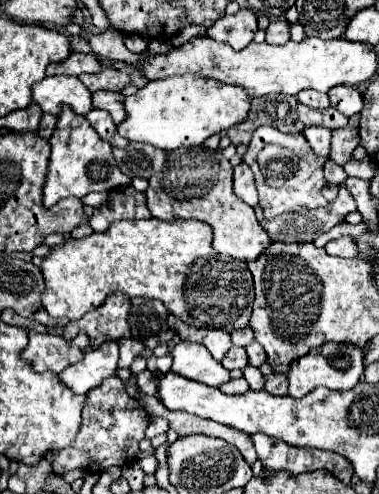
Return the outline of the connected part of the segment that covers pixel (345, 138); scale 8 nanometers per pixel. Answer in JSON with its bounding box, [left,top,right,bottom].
[330,114,360,166]

